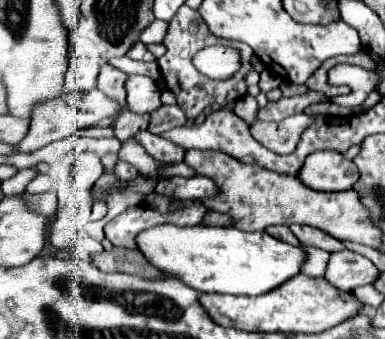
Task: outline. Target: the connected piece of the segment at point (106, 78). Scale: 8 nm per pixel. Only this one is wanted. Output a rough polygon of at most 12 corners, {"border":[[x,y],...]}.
{"border":[[112,65],[100,69],[98,89],[126,109],[126,89],[128,75]]}

